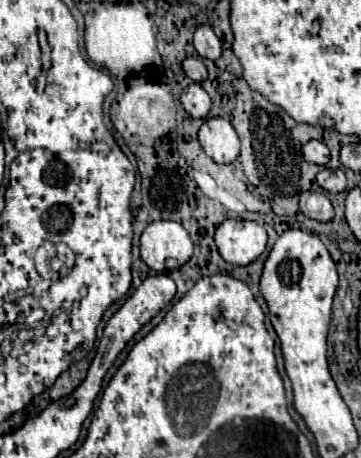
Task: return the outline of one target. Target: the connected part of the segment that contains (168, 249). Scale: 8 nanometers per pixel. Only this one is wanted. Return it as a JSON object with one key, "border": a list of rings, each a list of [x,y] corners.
{"border":[[[151,222],[141,234],[141,260],[157,272],[165,272],[163,262],[175,258],[183,266],[193,256],[193,242],[179,222]]]}

